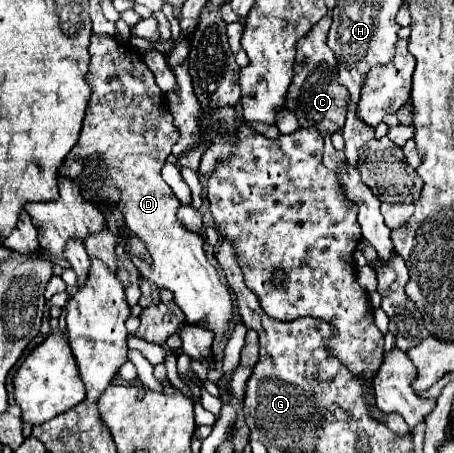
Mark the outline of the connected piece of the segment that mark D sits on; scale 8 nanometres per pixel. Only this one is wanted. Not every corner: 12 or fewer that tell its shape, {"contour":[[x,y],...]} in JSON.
{"contour":[[91,36],[91,100],[69,174],[101,166],[187,322],[231,330],[233,296],[161,176],[179,140],[141,56]]}

